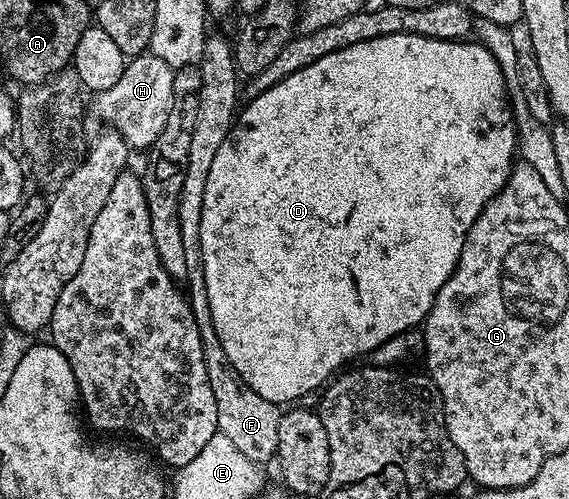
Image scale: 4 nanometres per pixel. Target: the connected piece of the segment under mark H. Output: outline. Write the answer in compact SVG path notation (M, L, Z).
M145 54L133 56L124 65L118 82L104 92L95 93L96 112L109 124L111 131L127 142L129 149L151 149L170 118L174 102L174 78L171 64Z

